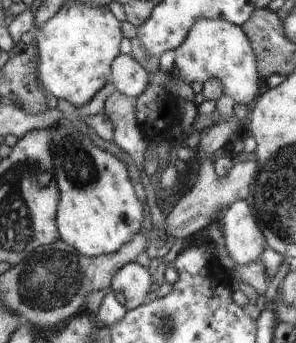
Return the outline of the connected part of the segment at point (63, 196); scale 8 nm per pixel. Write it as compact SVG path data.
M61 118L47 128L51 133L55 177L59 181L59 229L63 243L84 257L110 255L120 251L142 229L144 209L134 193L128 171L112 153L96 147L71 122Z

